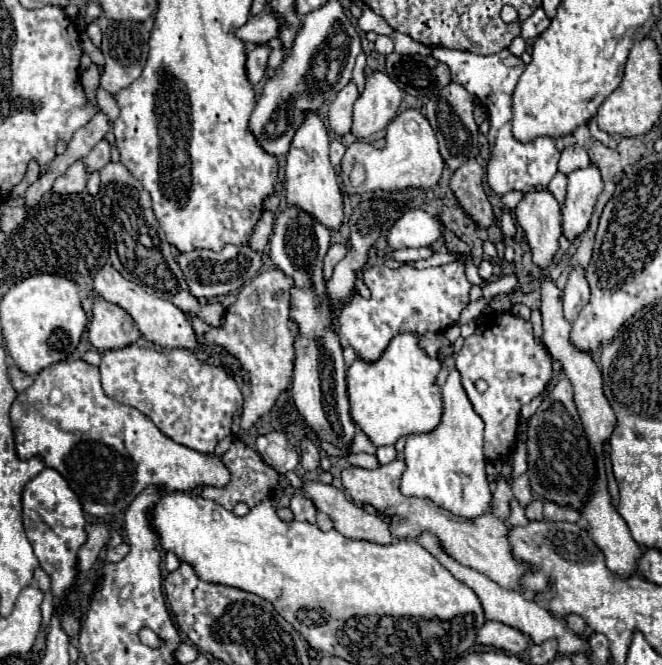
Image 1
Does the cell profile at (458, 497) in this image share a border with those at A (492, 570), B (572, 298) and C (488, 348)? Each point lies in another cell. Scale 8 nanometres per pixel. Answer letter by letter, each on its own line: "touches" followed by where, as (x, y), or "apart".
A: touches (433, 500)
B: apart
C: touches (474, 411)

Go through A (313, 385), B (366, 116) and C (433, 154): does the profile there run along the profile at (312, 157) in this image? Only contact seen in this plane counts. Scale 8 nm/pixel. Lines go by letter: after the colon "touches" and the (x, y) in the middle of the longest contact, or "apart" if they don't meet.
A: touches (311, 216)
B: apart
C: touches (340, 182)

